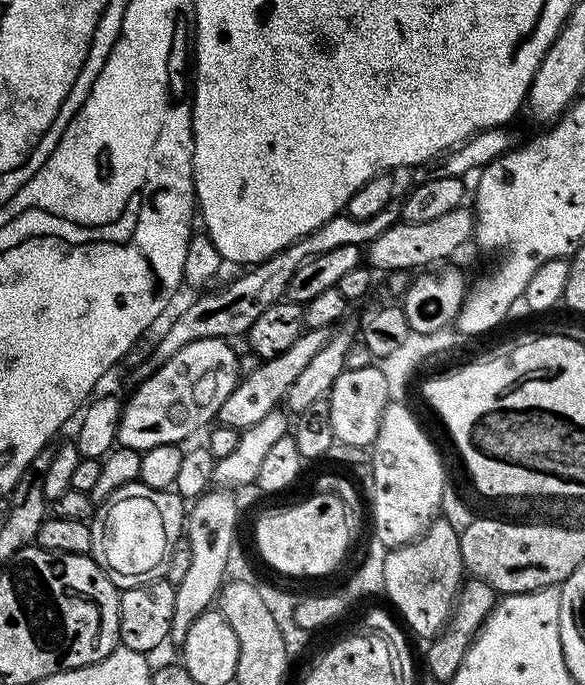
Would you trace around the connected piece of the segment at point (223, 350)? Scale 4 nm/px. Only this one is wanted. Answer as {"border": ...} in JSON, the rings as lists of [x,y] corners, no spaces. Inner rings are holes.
{"border":[[[222,336],[200,337],[155,365],[152,373],[131,389],[132,397],[123,401],[116,430],[119,447],[139,454],[162,444],[180,444],[203,424],[211,425],[212,415],[223,409],[242,379],[240,360],[228,344]]]}

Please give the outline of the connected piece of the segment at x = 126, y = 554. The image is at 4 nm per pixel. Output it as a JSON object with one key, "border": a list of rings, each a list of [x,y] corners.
{"border":[[[120,482],[113,488],[116,489],[101,504],[99,501],[95,505],[90,555],[101,568],[117,577],[147,577],[144,576],[147,572],[163,562],[168,539],[179,532],[181,535],[186,524],[185,501],[175,491],[151,488],[139,482]]]}

